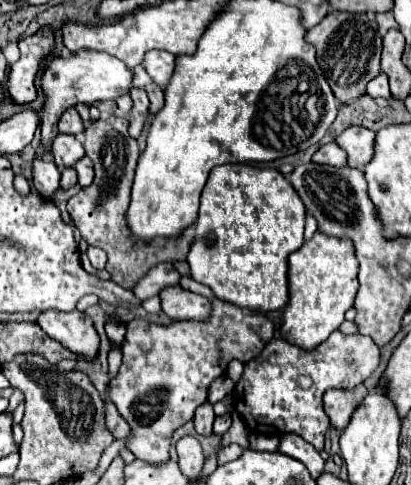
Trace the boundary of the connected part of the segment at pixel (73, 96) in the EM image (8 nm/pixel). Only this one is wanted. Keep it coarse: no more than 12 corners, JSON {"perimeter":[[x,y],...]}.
{"perimeter":[[80,51],[44,67],[42,147],[76,103],[130,93],[132,69],[120,59]]}

